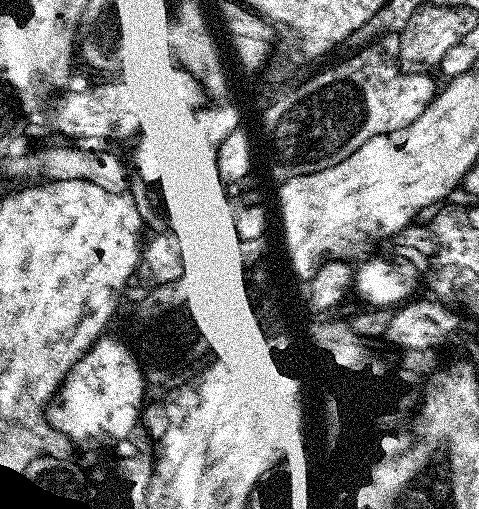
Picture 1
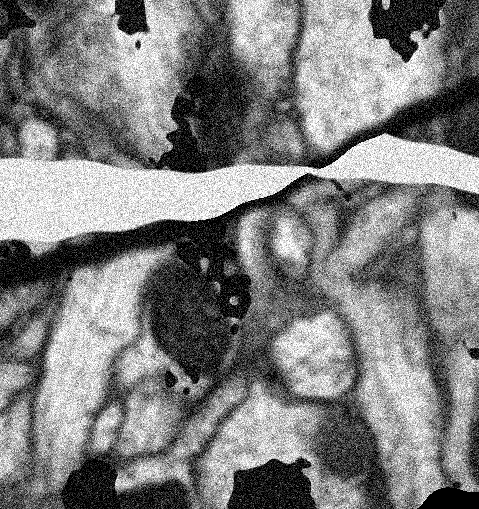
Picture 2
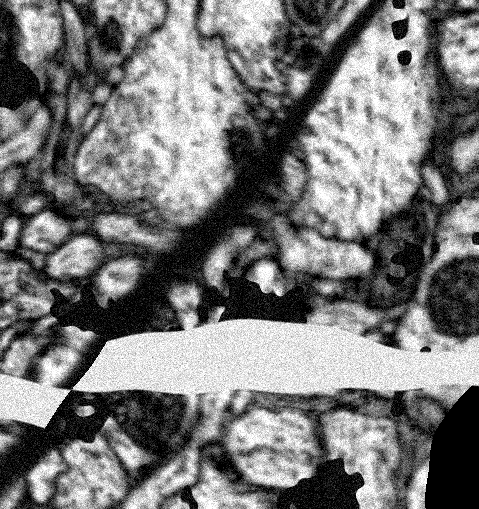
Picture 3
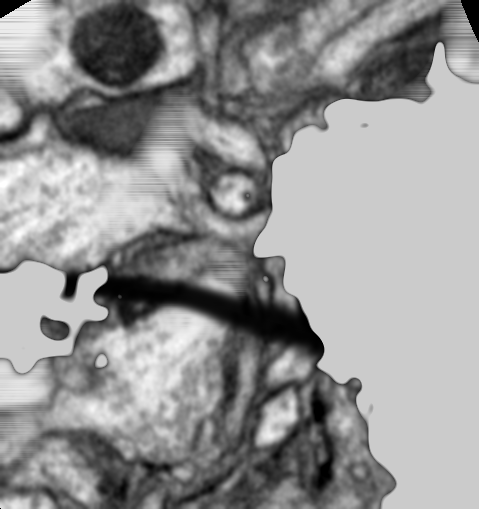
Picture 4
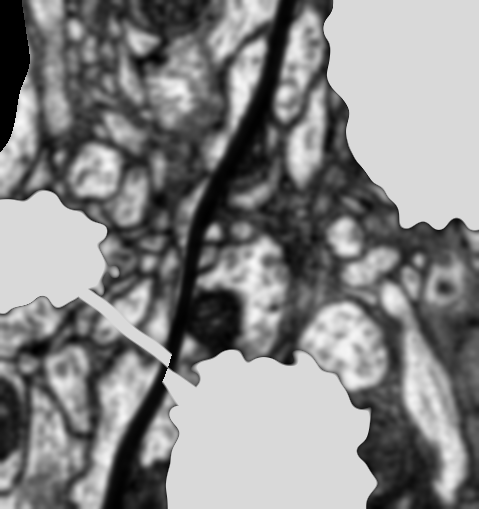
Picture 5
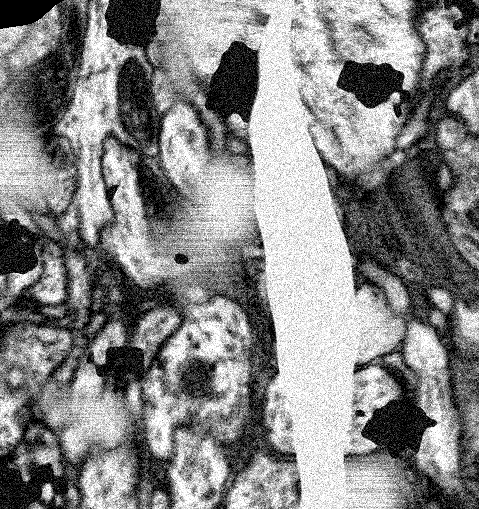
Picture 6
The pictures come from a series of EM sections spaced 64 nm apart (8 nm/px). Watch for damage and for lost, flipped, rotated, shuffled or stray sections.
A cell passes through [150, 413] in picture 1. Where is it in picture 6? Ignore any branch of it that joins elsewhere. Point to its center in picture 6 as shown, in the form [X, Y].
[163, 93]

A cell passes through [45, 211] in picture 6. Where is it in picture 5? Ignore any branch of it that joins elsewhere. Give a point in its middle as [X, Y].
[129, 75]

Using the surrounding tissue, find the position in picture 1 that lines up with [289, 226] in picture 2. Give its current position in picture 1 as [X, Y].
[233, 160]

